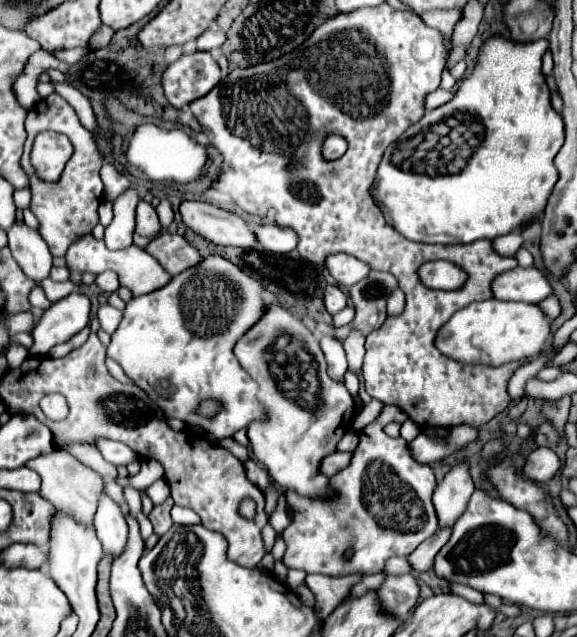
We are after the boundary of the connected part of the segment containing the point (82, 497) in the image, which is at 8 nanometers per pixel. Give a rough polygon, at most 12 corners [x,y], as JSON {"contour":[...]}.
{"contour":[[62,449],[30,459],[40,495],[94,521],[102,477]]}

